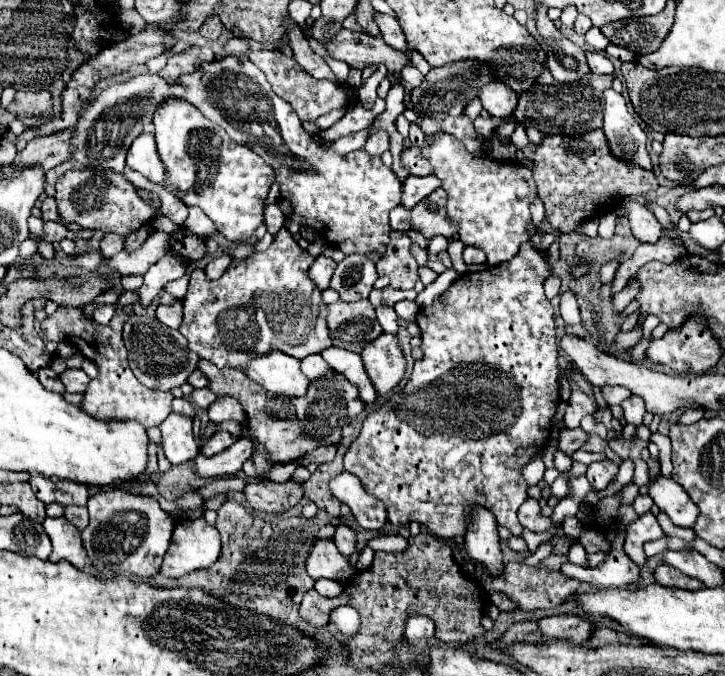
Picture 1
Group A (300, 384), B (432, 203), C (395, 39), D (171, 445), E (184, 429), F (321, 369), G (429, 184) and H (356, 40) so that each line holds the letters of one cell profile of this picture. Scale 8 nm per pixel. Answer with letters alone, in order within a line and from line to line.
A
B
C
D E
F
G
H

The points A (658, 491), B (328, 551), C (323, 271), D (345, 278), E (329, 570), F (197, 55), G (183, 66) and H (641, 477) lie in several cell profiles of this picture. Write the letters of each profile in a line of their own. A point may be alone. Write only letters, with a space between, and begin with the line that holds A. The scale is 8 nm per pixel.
A
B E
C
D
F G
H

